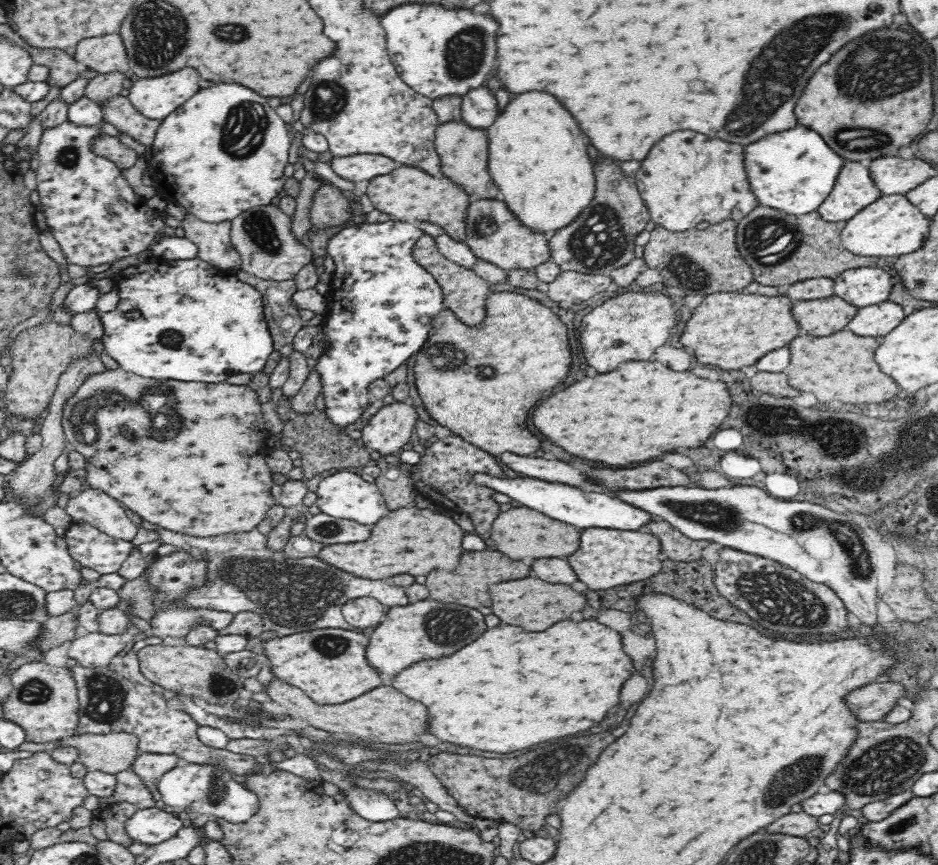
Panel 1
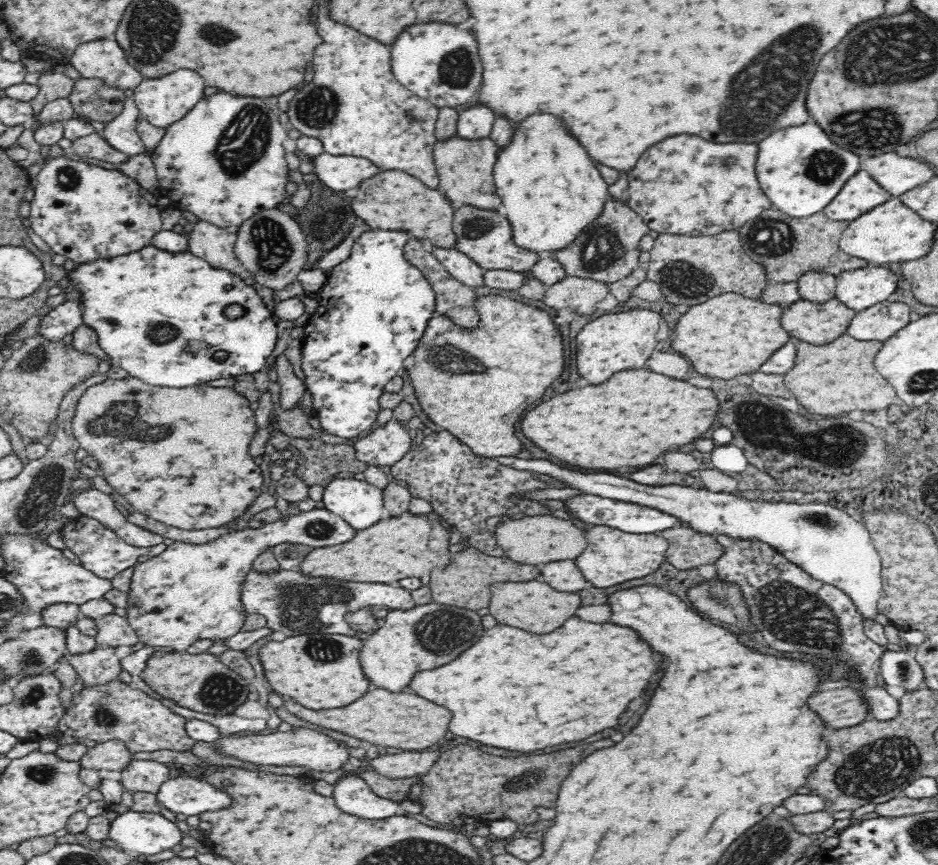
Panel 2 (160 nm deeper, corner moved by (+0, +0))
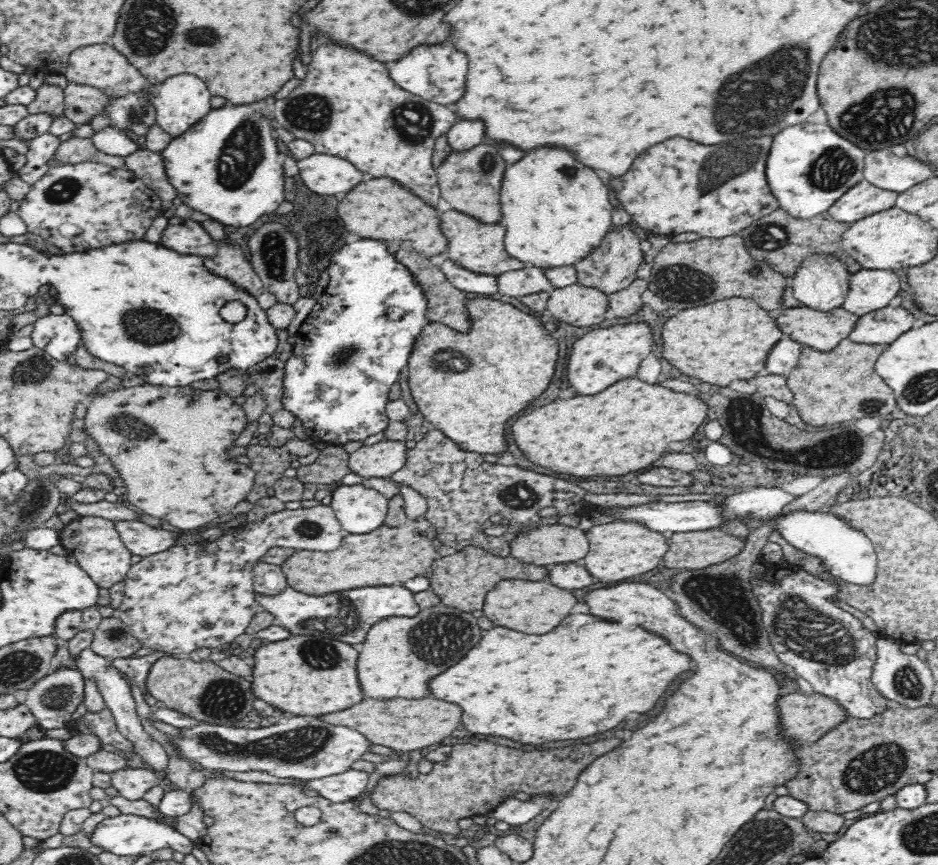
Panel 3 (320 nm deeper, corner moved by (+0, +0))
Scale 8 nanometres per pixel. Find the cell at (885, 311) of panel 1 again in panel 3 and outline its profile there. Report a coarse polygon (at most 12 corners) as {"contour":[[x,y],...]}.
{"contour":[[888,305],[859,317],[852,342],[887,346],[910,330],[909,310]]}

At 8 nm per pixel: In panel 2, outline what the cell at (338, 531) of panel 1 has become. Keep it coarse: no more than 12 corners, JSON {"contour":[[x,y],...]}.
{"contour":[[327,509],[137,562],[126,620],[186,652],[238,634],[259,554],[356,534]]}

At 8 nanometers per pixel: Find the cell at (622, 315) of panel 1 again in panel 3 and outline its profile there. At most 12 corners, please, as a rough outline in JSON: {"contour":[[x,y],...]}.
{"contour":[[646,323],[593,329],[574,343],[580,396],[633,378],[654,342]]}

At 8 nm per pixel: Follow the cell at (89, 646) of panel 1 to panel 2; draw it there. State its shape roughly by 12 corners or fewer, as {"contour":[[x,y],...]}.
{"contour":[[116,649],[66,655],[84,688],[119,680]]}

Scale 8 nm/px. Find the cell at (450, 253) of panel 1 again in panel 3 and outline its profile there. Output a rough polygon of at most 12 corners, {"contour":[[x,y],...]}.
{"contour":[[450,259],[441,271],[458,290],[495,296],[497,277],[470,272]]}

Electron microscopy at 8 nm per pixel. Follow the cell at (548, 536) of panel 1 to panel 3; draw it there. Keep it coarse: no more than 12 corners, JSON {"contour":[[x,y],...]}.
{"contour":[[542,526],[511,542],[514,558],[538,566],[586,556],[585,532]]}

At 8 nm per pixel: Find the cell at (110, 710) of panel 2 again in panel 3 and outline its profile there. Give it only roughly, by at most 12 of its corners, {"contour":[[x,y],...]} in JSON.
{"contour":[[108,708],[69,721],[72,736],[94,734],[102,745],[128,753],[132,743],[117,731]]}

